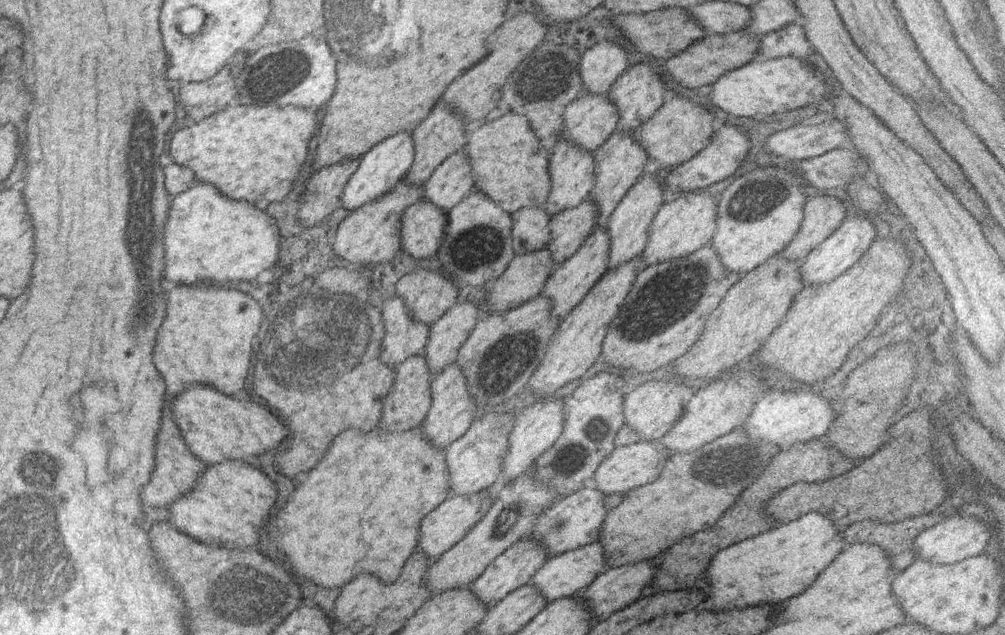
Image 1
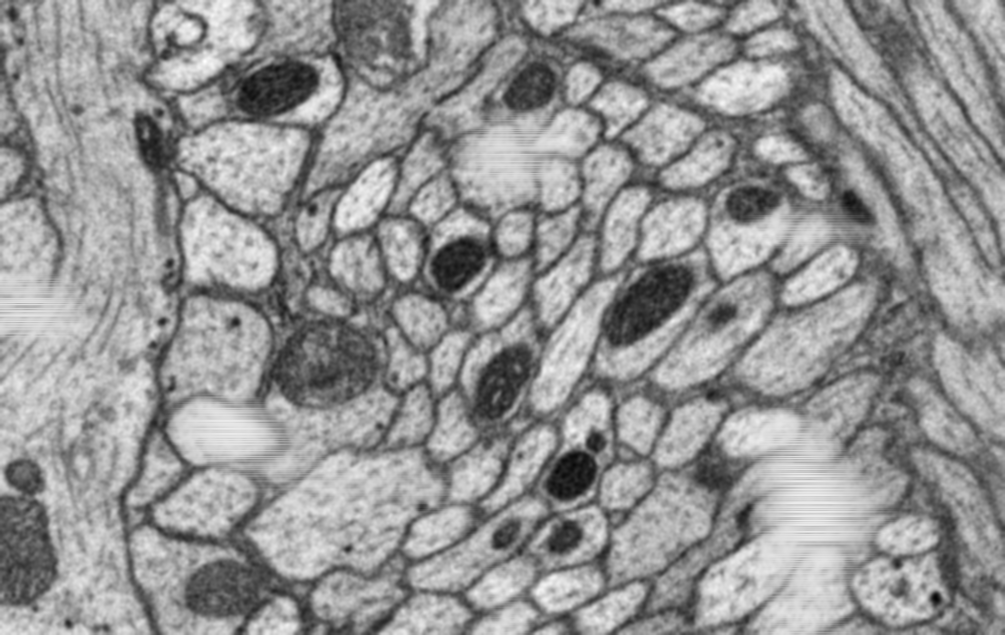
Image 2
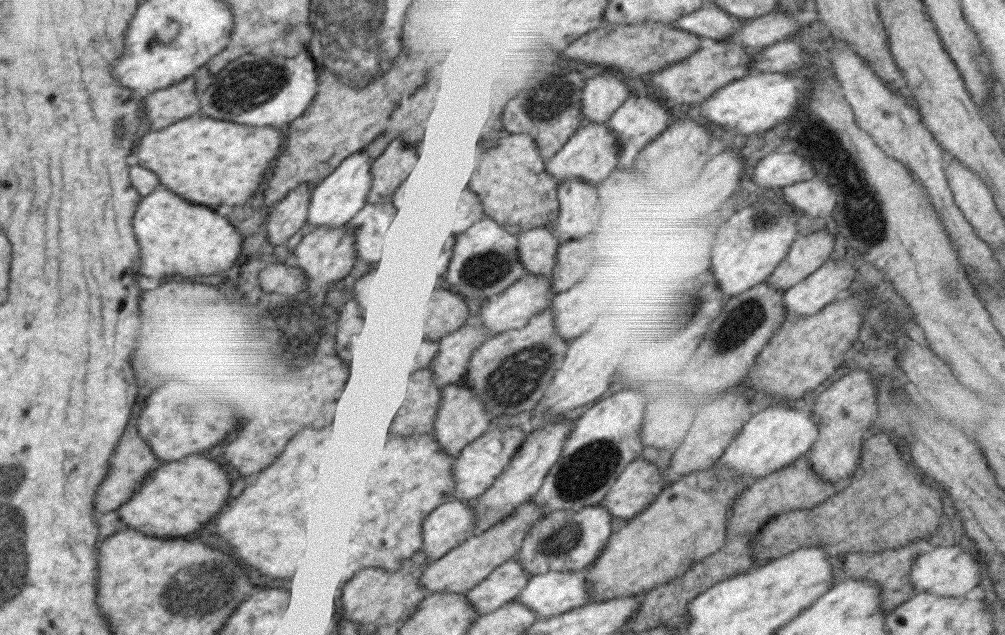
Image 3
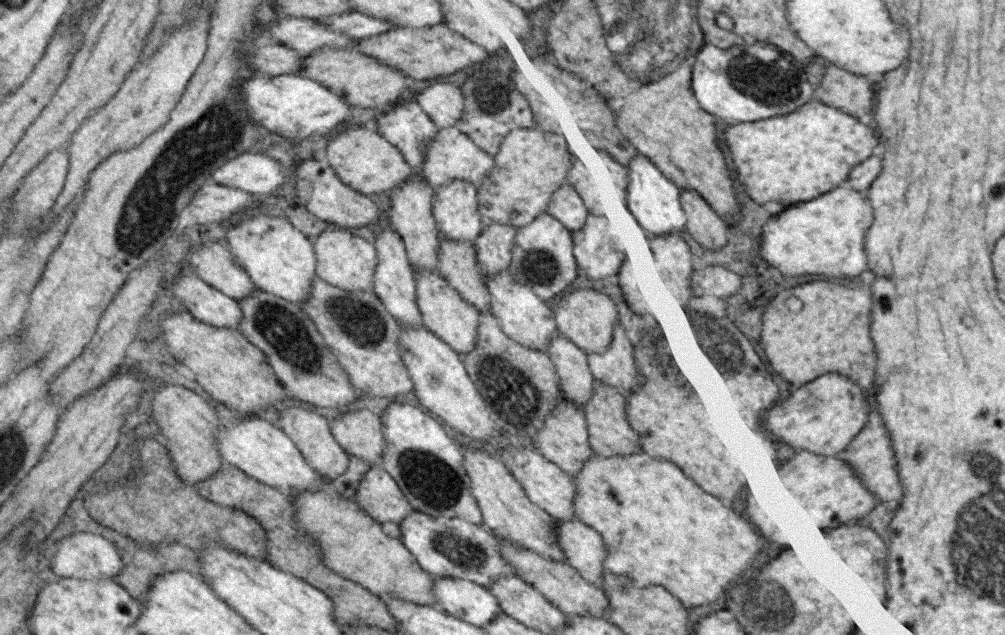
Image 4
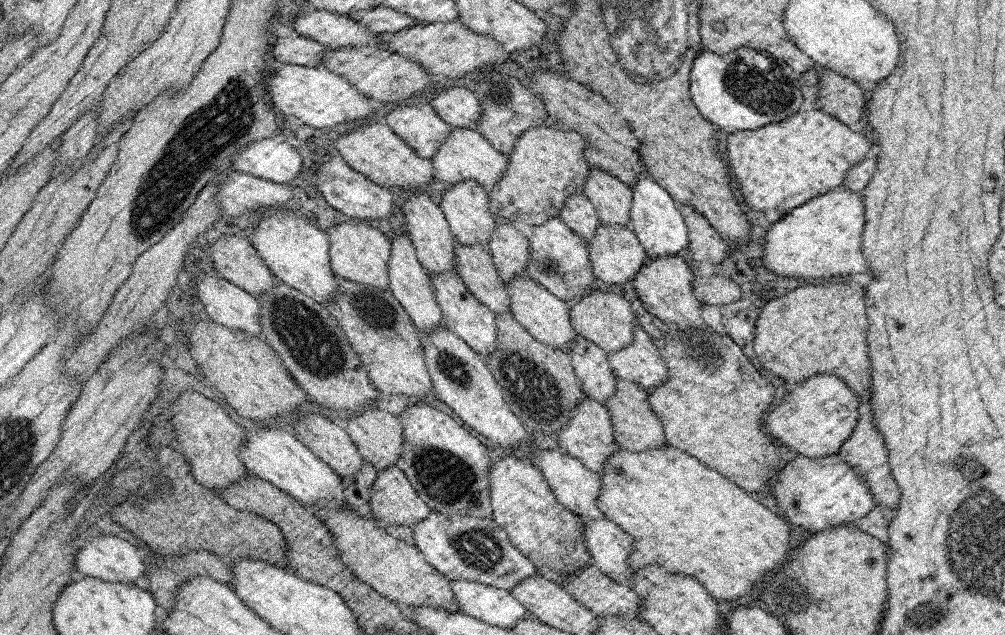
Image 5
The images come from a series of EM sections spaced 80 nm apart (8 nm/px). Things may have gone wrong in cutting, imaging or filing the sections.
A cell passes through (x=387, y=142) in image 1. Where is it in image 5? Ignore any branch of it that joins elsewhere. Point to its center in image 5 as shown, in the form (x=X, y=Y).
(x=654, y=218)

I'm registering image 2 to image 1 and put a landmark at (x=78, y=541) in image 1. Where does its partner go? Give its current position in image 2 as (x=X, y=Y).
(x=63, y=540)

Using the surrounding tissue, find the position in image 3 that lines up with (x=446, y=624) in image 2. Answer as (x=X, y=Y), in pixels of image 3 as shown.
(x=470, y=619)

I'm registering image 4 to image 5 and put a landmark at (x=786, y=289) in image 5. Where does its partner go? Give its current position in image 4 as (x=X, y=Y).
(x=795, y=283)

